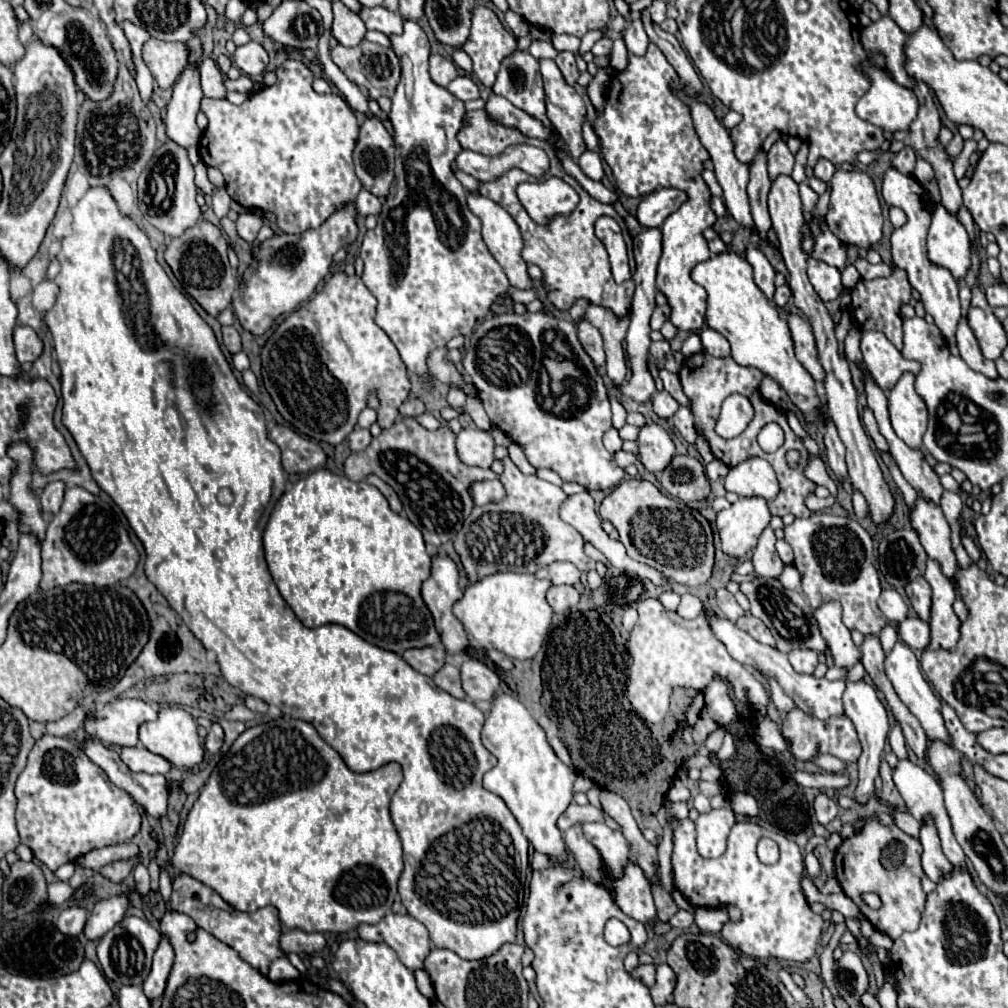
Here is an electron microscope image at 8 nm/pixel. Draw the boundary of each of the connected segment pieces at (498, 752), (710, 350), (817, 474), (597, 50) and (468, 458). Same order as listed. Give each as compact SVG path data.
M501 694L493 700L481 740L485 748L499 760L497 766L483 776L483 786L503 798L519 822L525 838L537 852L545 854L557 864L567 864L569 852L563 844L563 832L557 828L557 820L571 804L577 772L567 768L555 756L543 728L531 718L527 708L515 696Z
M703 328L701 330L701 340L703 340L703 350L711 356L729 356L729 342L725 336L715 332L713 328Z
M811 456L811 462L809 462L809 468L805 470L805 476L811 478L815 484L821 484L821 486L827 486L831 492L837 492L837 486L835 482L829 478L827 470L825 470L825 464L821 458L815 458Z
M603 36L601 40L595 42L595 46L593 46L591 52L595 56L607 56L607 54L611 54L611 50L613 50L613 40L609 36Z
M463 428L457 436L457 456L467 466L489 468L495 460L493 448L495 448L495 440L485 430Z

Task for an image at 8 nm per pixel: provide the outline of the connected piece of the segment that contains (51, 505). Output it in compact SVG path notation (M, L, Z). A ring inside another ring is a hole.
M57 480L57 482L49 482L45 488L43 488L43 494L41 494L41 506L43 506L43 512L47 516L53 516L61 502L63 502L63 492L65 492L65 482Z

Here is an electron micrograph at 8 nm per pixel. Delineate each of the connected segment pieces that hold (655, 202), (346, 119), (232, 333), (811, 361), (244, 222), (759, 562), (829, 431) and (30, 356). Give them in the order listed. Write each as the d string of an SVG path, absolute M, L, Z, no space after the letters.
M659 188L641 200L637 208L637 220L643 226L659 228L659 224L663 224L663 220L675 212L679 204L683 204L683 200L687 200L687 196L683 196L679 188Z
M285 60L279 68L277 68L277 82L273 86L267 86L263 90L259 90L257 94L251 94L249 100L245 100L241 106L235 106L231 104L229 100L221 98L221 100L215 100L215 98L203 98L201 100L201 110L205 112L207 120L209 120L209 126L201 138L201 144L199 144L199 154L201 154L201 160L207 164L207 166L215 166L221 170L221 174L225 176L225 186L227 186L227 192L229 196L239 202L241 206L245 208L259 208L259 210L271 210L277 214L277 224L283 232L287 234L301 234L303 230L307 228L319 228L331 214L335 214L337 210L341 210L345 204L349 202L355 202L355 196L361 192L361 182L359 178L355 176L353 172L353 160L351 160L351 154L353 154L353 148L355 148L355 140L357 140L357 134L359 134L359 124L357 124L357 118L351 110L351 106L337 94L317 94L313 90L313 72L311 68L301 62L301 60Z
M223 326L223 344L231 354L241 352L241 336L233 326Z
M789 314L787 322L789 322L789 328L791 328L793 342L795 342L797 360L805 366L805 370L813 376L813 380L817 384L823 384L825 372L823 372L823 366L819 364L819 356L815 352L815 334L811 332L809 320L799 316L799 314Z
M247 212L247 214L239 214L235 224L237 224L237 234L241 238L245 238L247 242L253 242L257 232L259 232L259 228L263 226L263 218L253 214L253 212Z
M767 526L761 536L759 536L759 542L753 550L753 566L755 566L755 572L759 576L769 576L769 578L777 578L783 570L783 562L779 560L777 552L775 552L775 532L771 526Z
M829 418L821 420L825 428L825 448L827 448L827 462L831 470L839 476L839 480L847 478L847 466L845 466L845 446L837 434L835 424Z
M15 326L13 342L15 342L15 356L21 364L37 360L39 354L43 352L43 342L29 326Z

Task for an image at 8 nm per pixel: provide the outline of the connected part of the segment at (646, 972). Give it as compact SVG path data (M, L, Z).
M639 964L631 976L635 976L637 980L641 980L645 986L651 988L655 986L655 972L657 972L657 964Z

